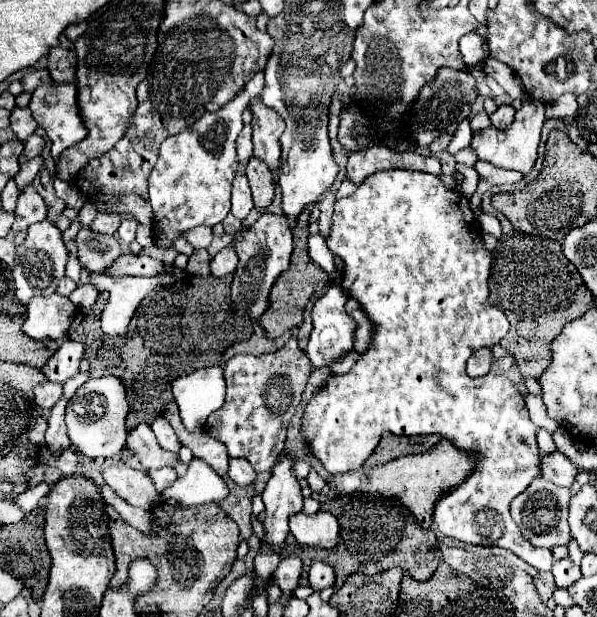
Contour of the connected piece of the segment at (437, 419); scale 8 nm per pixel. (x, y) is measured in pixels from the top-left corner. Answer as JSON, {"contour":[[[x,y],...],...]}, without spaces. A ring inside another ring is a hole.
{"contour":[[[375,172],[365,178],[351,196],[335,202],[333,228],[327,238],[327,246],[345,262],[343,290],[357,298],[369,314],[375,324],[375,340],[369,352],[361,354],[361,360],[349,374],[331,376],[327,386],[323,386],[309,402],[303,420],[303,434],[313,456],[319,458],[331,474],[341,474],[361,468],[377,448],[383,432],[393,432],[399,436],[439,432],[443,438],[453,440],[461,450],[475,452],[477,468],[471,478],[437,502],[433,526],[437,526],[437,530],[445,536],[469,544],[497,544],[499,548],[511,550],[533,568],[549,572],[553,562],[551,550],[529,544],[519,526],[515,526],[511,514],[507,514],[509,502],[541,474],[541,454],[535,440],[537,428],[529,420],[523,394],[519,394],[505,376],[469,378],[465,372],[465,364],[473,350],[495,346],[509,330],[507,316],[489,304],[487,280],[491,270],[491,252],[483,252],[481,228],[469,208],[469,200],[461,192],[447,190],[439,176],[427,172]]]}

